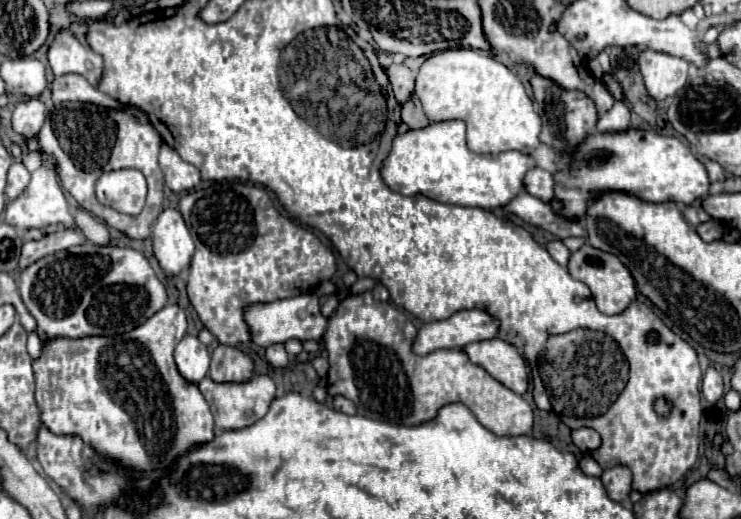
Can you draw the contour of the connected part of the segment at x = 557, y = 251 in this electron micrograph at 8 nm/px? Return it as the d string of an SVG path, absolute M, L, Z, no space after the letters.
M552 241L548 243L548 251L550 255L560 263L560 265L566 265L568 259L570 259L570 251L566 249L566 245L562 241Z

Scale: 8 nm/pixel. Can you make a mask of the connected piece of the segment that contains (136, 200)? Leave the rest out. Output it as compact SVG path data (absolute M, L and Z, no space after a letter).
M136 169L102 173L96 181L96 199L124 215L140 215L146 199L144 175Z

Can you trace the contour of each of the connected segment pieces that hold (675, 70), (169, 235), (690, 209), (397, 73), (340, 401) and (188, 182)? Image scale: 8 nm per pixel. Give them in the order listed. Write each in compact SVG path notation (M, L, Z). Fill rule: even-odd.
M648 49L640 53L638 67L648 93L656 101L672 97L680 87L684 87L688 77L688 63L684 59Z
M164 209L152 227L154 255L166 275L178 275L190 265L194 241L178 209Z
M688 205L688 207L684 209L684 219L686 219L692 227L696 227L696 225L700 225L700 223L704 223L704 221L710 221L710 215L708 215L700 205Z
M392 65L386 73L388 73L388 79L392 83L398 103L404 105L414 93L414 73L406 65Z
M336 395L336 397L334 397L334 409L336 409L336 411L342 411L342 413L346 413L346 415L354 415L354 413L356 413L354 403L352 403L350 399L342 397L342 395Z
M162 145L162 149L160 149L160 169L164 173L166 185L176 193L194 189L200 183L200 171L194 165L186 163L168 145Z

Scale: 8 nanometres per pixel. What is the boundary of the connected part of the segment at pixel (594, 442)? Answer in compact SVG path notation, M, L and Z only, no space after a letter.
M582 427L582 429L574 429L574 431L572 431L572 443L574 443L580 451L594 451L594 449L600 447L602 439L600 439L598 431Z

